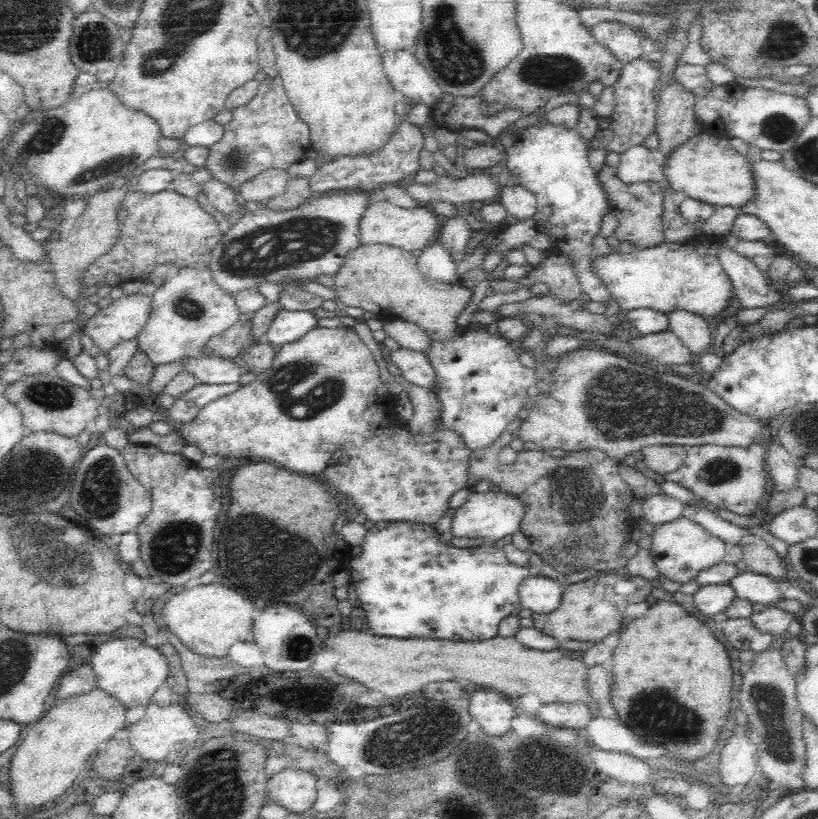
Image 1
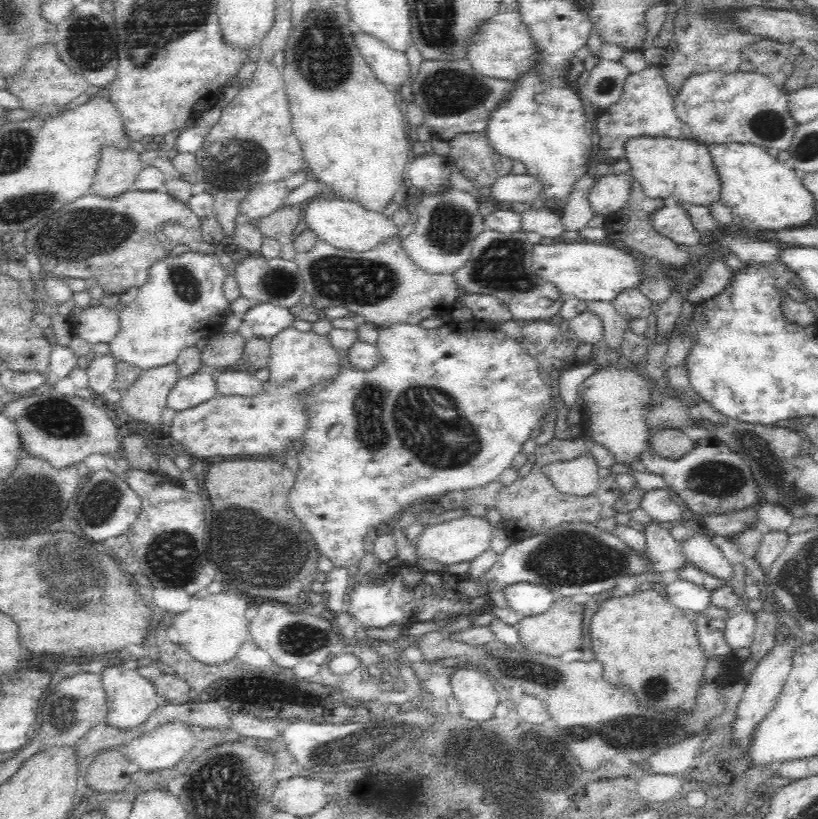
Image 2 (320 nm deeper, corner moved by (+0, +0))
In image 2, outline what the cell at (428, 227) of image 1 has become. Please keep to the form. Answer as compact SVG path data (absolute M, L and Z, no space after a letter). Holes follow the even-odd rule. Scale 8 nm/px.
M340 196L321 197L305 204L302 224L312 229L327 244L356 252L370 251L390 241L390 238L399 238L401 230L394 224L394 220L382 211L370 209L360 201Z

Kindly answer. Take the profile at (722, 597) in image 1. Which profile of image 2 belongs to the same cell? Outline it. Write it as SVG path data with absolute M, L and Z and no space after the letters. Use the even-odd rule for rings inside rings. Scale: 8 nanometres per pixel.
M680 577L665 585L667 600L691 616L701 613L712 604L712 591Z

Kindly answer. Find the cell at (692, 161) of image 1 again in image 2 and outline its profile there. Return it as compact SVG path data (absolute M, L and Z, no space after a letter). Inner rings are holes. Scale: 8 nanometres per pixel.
M638 137L626 142L629 172L650 198L673 196L680 204L710 206L720 201L722 177L707 144L697 140L668 137Z

